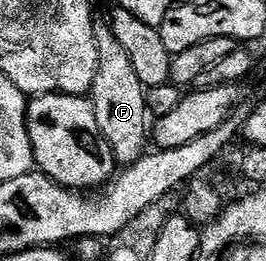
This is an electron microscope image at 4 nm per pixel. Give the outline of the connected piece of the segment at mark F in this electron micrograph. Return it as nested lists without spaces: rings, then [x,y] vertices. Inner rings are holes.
[[[97,25],[96,43],[98,72],[94,76],[94,84],[90,91],[94,116],[98,116],[98,128],[106,144],[110,144],[117,163],[121,167],[132,166],[150,146],[150,115],[146,87],[134,73],[134,64],[130,64],[130,56],[126,56],[122,44],[114,40],[111,25]]]

